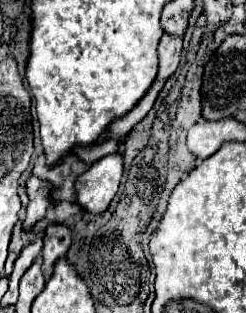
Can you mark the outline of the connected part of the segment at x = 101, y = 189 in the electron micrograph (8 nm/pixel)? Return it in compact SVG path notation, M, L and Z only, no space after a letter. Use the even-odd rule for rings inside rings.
M109 154L93 162L75 180L75 202L89 214L101 214L119 190L123 176L123 158Z

